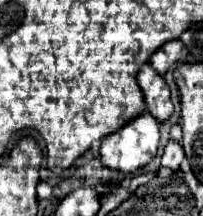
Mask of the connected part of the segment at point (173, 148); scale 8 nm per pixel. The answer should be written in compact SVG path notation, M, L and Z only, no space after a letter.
M170 139L168 145L164 147L164 155L162 155L162 167L170 169L170 171L178 171L180 165L184 161L184 149L178 141Z

